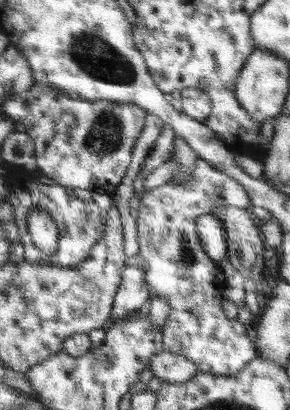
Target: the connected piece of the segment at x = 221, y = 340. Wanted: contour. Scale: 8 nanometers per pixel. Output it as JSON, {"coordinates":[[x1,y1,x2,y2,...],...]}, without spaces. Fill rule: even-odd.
{"coordinates":[[198,156,195,169,185,184,183,181,175,181,175,184,166,183,152,191,145,191,137,207,137,241,140,247,138,255,142,259,146,282,150,287,150,299,166,299,171,308,161,331,163,350,190,359,196,363,199,372,231,376,239,373,247,363,257,357,254,342,247,337,247,326,227,318,223,312,221,301,227,289,226,278,219,263,204,252,195,222,200,215,209,214,213,208,219,206,235,206,243,209,249,205,251,198,241,184]]}

